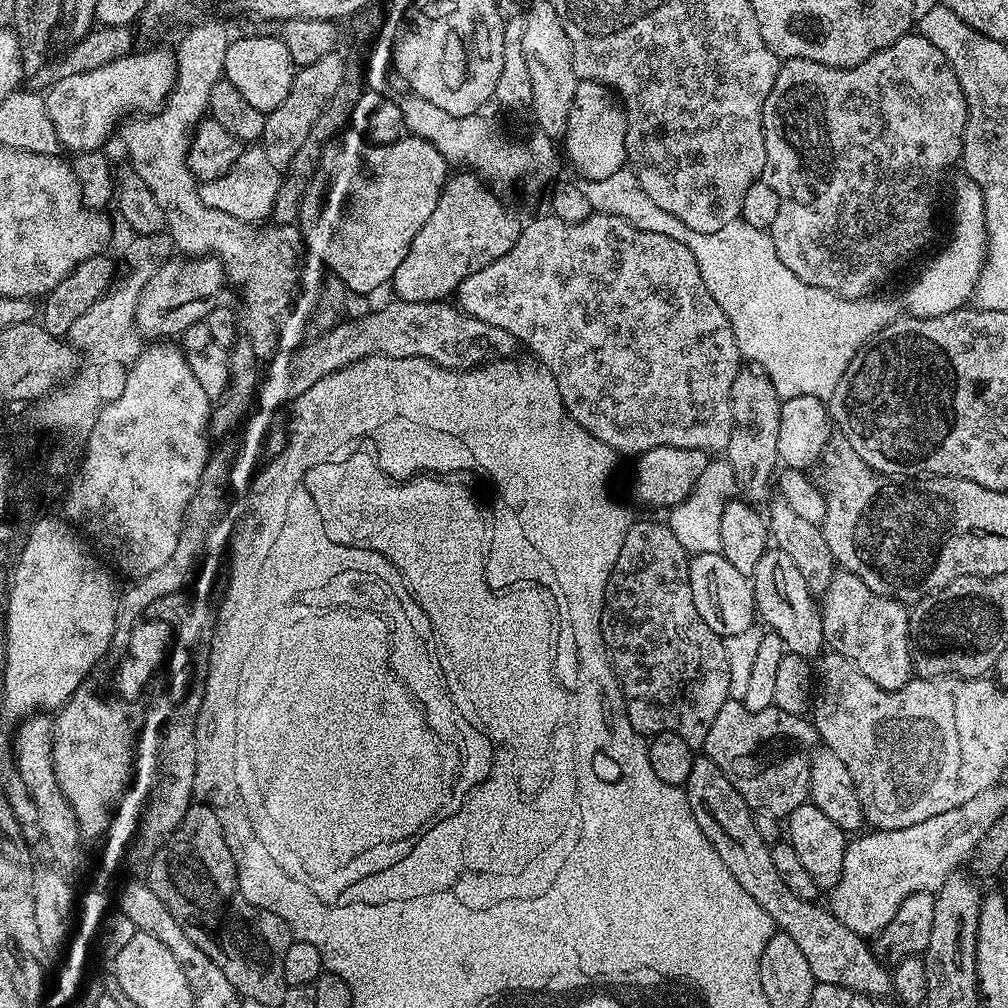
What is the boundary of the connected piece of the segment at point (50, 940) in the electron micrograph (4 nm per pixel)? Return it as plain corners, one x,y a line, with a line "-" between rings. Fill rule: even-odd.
42,866
36,868
34,918
38,922
38,934
42,937
42,946
46,946
48,955
59,958
65,951
64,957
58,960
58,967
55,969
54,975
61,993
65,997
71,998
84,984
90,952
83,943
80,943
81,945
72,944
68,948
68,943
72,940
72,932
74,936
74,896
72,900
72,888
68,885
69,877
63,871
57,870
55,867
52,868
42,868

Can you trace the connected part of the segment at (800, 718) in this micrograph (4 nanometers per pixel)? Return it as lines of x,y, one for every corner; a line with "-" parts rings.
730,698
714,717
702,752
734,782
734,790
753,810
787,818
809,799
812,754
817,744
816,725
803,715
784,713
775,706
751,712
741,701

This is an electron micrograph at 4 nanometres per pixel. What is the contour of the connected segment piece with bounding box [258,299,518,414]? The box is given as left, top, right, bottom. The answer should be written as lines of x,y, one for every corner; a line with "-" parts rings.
393,299
392,304
388,304
385,308
380,308
377,312
361,315
358,320
345,319
343,322
338,323
331,328
328,332
323,332
320,336
315,336
312,340
308,341
307,344
303,344
302,347
296,348
293,352
279,352
277,356
271,357
267,361
268,369
263,369
262,375
258,380
258,404
265,413
275,413
276,408
291,405
293,400
299,400
302,394
306,394
310,390
310,386
319,384
324,381
326,374
335,374
342,368
349,368
354,362
358,362
362,358
376,357
376,358
387,358
389,360
432,360
436,365
442,366
443,368
450,368
458,372
467,373
473,368
479,368
489,362
495,362
501,358
512,358
517,355
516,348
518,349
518,341
509,334
506,330
502,330
498,326
490,326
490,322
482,322
478,318
473,316
467,316
464,312
460,311
459,307
455,303
445,302
442,300
435,300
434,302
406,302
405,300

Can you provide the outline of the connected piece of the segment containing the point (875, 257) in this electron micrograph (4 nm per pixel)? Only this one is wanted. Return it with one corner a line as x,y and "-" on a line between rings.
909,34
898,38
886,50
866,58
866,62
858,62
858,66
849,68
831,68
809,60
786,60
780,65
780,73
774,82
774,90
770,90
770,98
764,103
762,126
766,142
766,162
762,177
778,194
778,218
774,218
772,241
778,258
782,258
782,266
791,270
810,286
818,286
827,292
845,296
847,300
863,300
871,297
899,268
904,268
912,260
912,255
928,240
928,231
932,228
932,211
936,208
936,195
940,192
940,179
944,172
952,168
952,163
961,159
964,151
964,127
968,117
966,98
962,94
962,86
948,65
946,54
934,46
925,36

